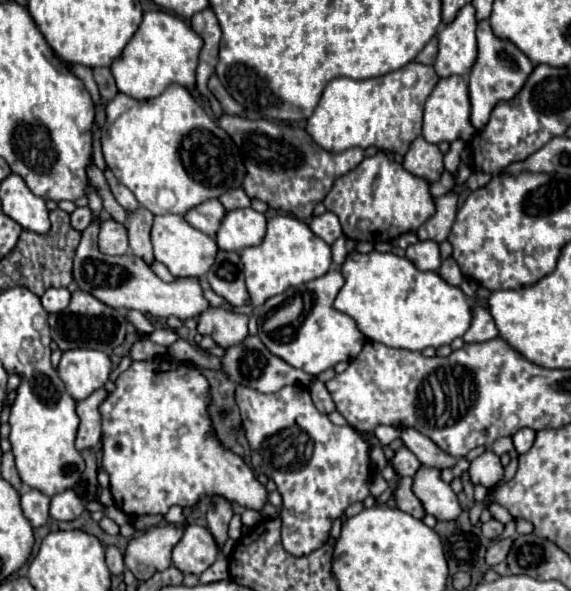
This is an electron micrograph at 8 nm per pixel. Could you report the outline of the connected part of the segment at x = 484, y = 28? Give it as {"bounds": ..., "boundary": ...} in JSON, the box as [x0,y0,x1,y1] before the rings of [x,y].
{"bounds":[469,19,533,129],"boundary":[[[483,19],[477,23],[477,61],[469,71],[469,101],[471,101],[471,123],[475,129],[481,129],[491,109],[501,99],[511,99],[527,81],[529,73],[533,71],[533,63],[525,53],[521,53],[513,43],[501,41],[493,35],[489,21]]]}

